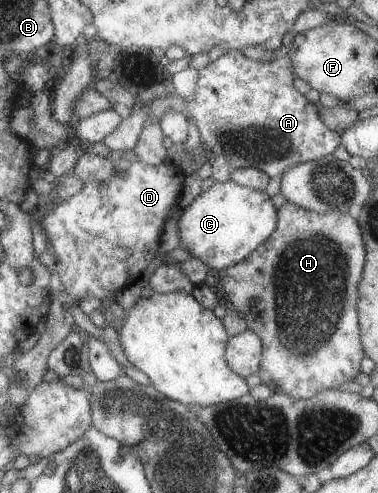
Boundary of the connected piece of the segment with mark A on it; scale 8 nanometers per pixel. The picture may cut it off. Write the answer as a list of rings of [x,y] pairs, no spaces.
[[[227,51],[215,61],[210,61],[200,71],[198,87],[194,100],[189,102],[166,85],[161,90],[152,104],[137,111],[122,121],[111,135],[107,136],[103,143],[110,151],[122,152],[134,151],[144,128],[150,120],[161,122],[172,111],[182,113],[188,121],[196,124],[200,133],[201,143],[205,144],[205,150],[213,156],[225,156],[229,165],[234,169],[255,168],[264,171],[269,177],[283,176],[285,172],[299,164],[323,159],[333,155],[333,152],[342,144],[342,134],[339,131],[329,129],[325,122],[319,118],[315,103],[311,104],[297,88],[295,88],[294,66],[289,56],[275,59],[274,61],[255,61],[248,58],[242,51]]]

